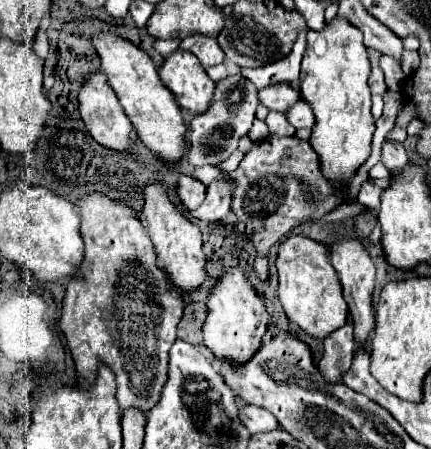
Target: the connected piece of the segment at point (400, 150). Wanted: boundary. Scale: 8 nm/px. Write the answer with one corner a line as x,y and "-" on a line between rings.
386,139
382,143
382,163
388,167
388,171
392,175
400,173
406,167
406,163
408,163
408,155
406,155
404,145

